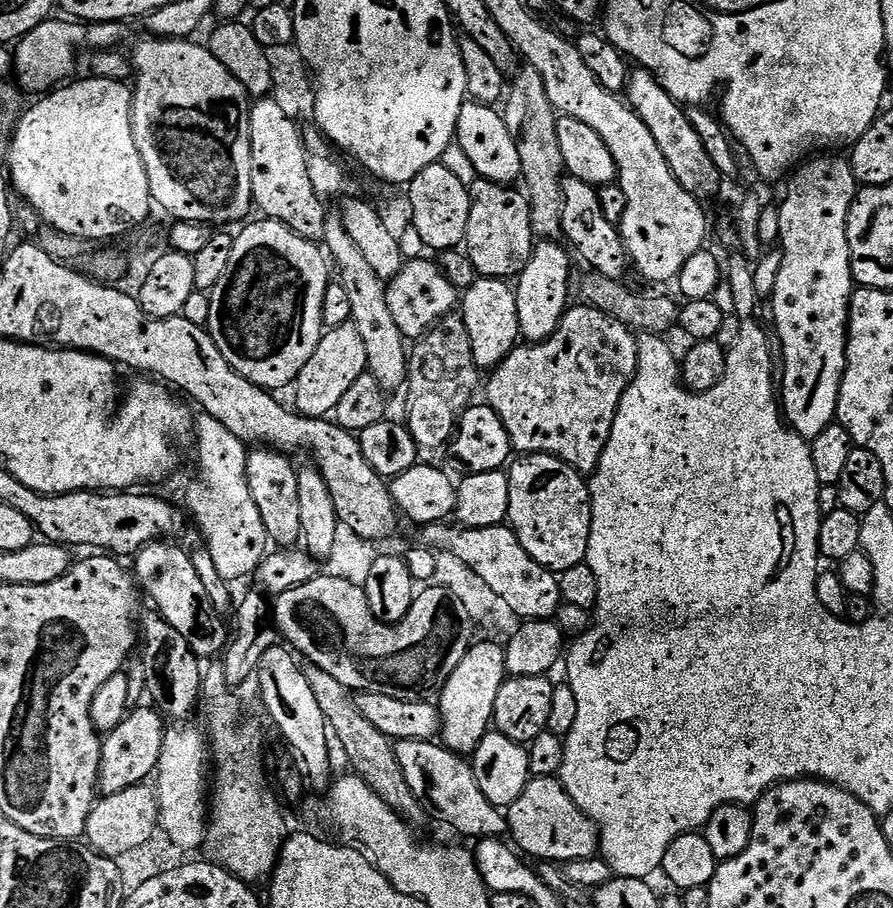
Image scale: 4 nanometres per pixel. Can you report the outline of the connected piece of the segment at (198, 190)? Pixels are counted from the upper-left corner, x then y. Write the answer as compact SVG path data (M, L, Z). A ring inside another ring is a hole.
M147 39L130 56L134 69L132 125L155 207L159 211L161 208L169 212L173 221L185 224L232 226L228 224L239 225L247 221L248 211L251 213L254 208L250 186L250 118L253 101L248 91L203 43L192 44L196 42L191 39Z

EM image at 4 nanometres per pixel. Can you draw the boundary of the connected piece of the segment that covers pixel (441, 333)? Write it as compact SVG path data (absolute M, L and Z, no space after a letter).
M451 314L441 319L413 345L408 361L406 393L410 406L406 423L425 461L436 464L440 462L436 452L447 449L456 425L465 410L472 406L476 388L482 384L482 374L474 362L473 346L463 317Z

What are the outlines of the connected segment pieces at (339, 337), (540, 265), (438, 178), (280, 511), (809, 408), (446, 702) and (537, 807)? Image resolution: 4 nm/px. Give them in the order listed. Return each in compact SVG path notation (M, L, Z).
M349 322L330 328L320 337L314 354L310 354L310 362L302 366L299 376L294 381L296 388L296 404L302 416L314 416L317 418L328 418L335 413L338 402L342 402L346 390L358 382L360 375L366 371L367 354L363 346L363 338L355 324Z
M544 238L533 247L530 262L515 281L516 301L518 302L518 322L520 335L525 341L539 342L550 338L558 330L560 319L570 307L568 283L572 280L570 252L563 243Z
M443 162L426 166L426 170L418 173L411 184L407 185L406 196L414 210L412 227L426 247L441 254L448 249L459 249L465 243L472 194L469 185L458 182L458 178L454 178L454 174L446 170Z
M258 448L248 456L247 474L251 494L257 503L269 539L281 549L295 547L303 537L299 517L298 470L285 453L269 448Z
M820 158L809 159L803 166L795 169L794 175L787 181L788 193L785 194L784 201L778 204L781 220L778 248L783 256L778 280L770 297L772 316L776 319L776 336L784 347L782 415L788 427L809 442L836 420L838 394L846 370L848 307L852 304L854 291L848 215L858 191L851 163L847 159L816 159Z
M492 638L473 643L466 658L458 662L458 670L450 674L438 696L442 743L452 752L471 754L493 727L492 715L498 692L502 689L508 670L505 645Z
M538 776L529 779L526 790L506 809L506 828L512 840L525 857L537 856L540 860L581 860L600 851L600 831L590 817L566 794L559 779Z

